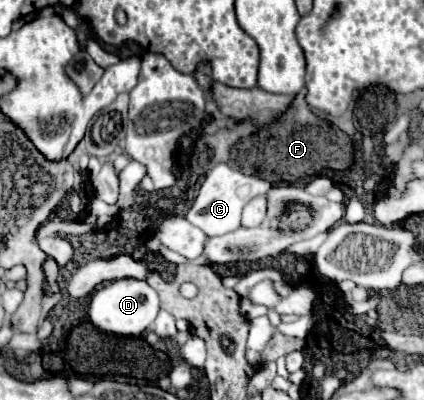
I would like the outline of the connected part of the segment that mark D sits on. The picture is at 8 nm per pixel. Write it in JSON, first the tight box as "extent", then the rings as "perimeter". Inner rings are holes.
{"extent":[87,279,159,337],"perimeter":[[[119,279],[119,281],[103,285],[101,289],[95,291],[87,307],[89,321],[99,331],[113,333],[113,335],[125,335],[125,337],[139,337],[143,331],[151,327],[157,313],[159,313],[157,291],[149,287],[147,281],[137,281],[137,279]]]}

